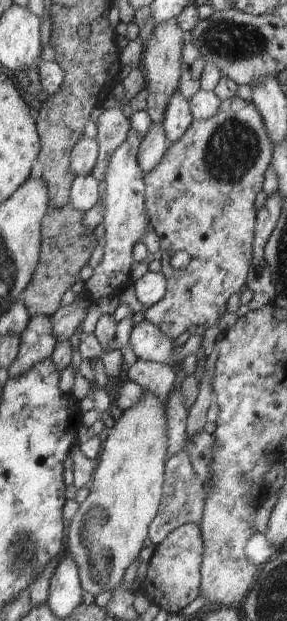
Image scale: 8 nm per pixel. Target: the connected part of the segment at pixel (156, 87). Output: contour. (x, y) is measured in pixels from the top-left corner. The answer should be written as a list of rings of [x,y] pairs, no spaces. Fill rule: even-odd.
[[[176,19],[168,20],[156,24],[145,43],[145,54],[143,54],[143,69],[147,72],[148,92],[146,111],[150,119],[155,124],[162,124],[165,107],[169,97],[178,89],[180,85],[180,68],[182,65],[182,46],[184,45],[184,31],[178,25]]]

